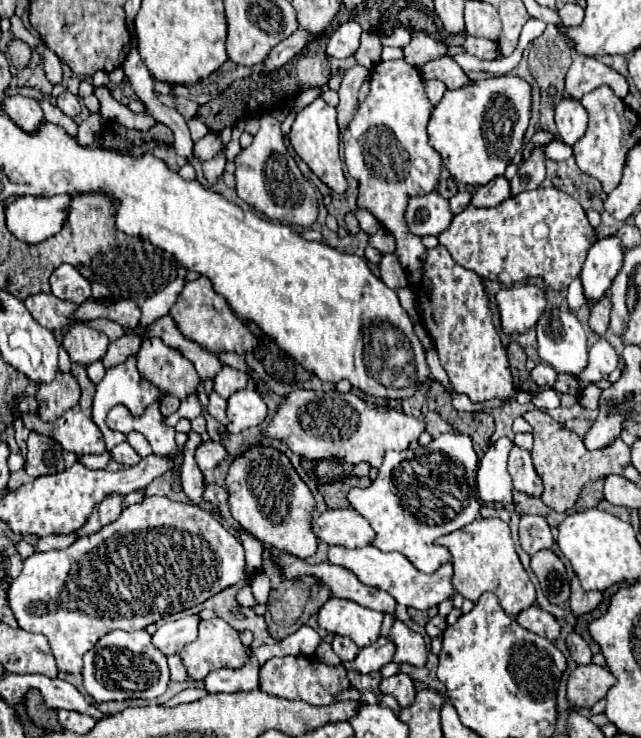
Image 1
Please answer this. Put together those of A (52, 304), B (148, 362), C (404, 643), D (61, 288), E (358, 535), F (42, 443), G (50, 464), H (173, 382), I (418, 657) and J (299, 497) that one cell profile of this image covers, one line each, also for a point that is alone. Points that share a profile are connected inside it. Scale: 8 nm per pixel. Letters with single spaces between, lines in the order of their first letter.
A
B H
C I
D
E
F G
J

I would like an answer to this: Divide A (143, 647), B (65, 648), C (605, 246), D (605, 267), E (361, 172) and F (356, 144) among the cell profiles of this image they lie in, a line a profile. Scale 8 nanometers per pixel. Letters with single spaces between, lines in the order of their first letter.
A
B
C D
E F

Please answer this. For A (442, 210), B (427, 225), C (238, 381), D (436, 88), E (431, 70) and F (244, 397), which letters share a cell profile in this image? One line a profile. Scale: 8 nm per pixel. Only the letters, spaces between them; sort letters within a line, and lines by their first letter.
A B
C
D
E
F

